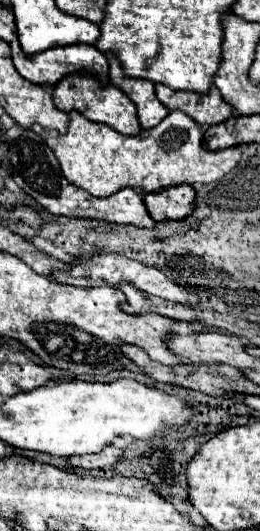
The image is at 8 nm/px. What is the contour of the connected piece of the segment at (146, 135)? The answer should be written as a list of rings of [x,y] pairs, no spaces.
[[[181,110],[169,112],[161,124],[141,130],[137,136],[119,134],[107,124],[79,116],[79,112],[69,112],[67,134],[59,134],[37,124],[31,130],[35,130],[55,152],[61,170],[71,184],[101,198],[115,194],[125,186],[139,192],[155,192],[177,184],[209,184],[221,180],[229,170],[233,170],[243,154],[243,146],[231,146],[215,152],[205,150],[201,144],[203,132],[199,124]]]

